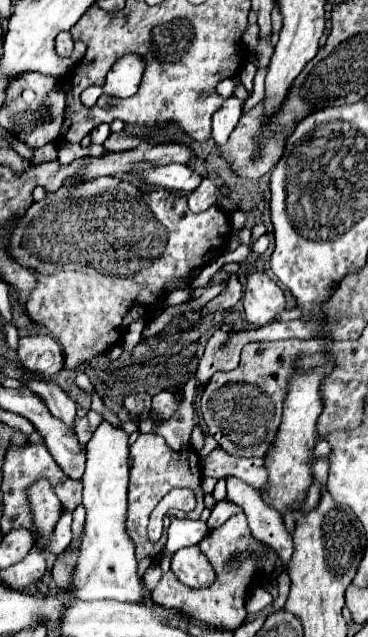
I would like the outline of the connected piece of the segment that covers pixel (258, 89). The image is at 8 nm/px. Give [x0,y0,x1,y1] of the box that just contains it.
[243,67,267,113]

